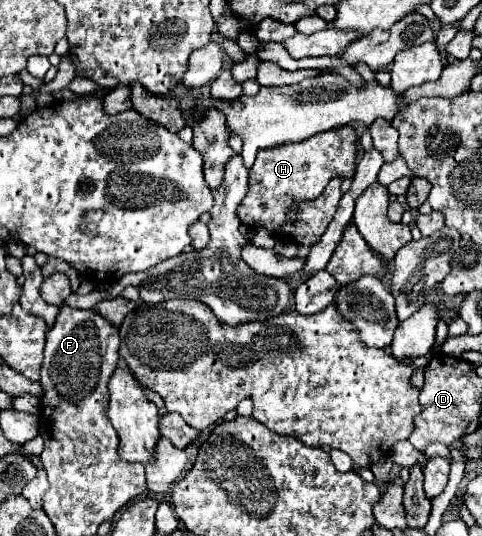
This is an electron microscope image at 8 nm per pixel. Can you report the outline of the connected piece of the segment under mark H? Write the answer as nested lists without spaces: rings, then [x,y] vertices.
[[[344,125],[334,131],[318,133],[298,145],[280,145],[274,149],[264,149],[256,157],[254,167],[250,169],[250,187],[238,207],[238,215],[244,225],[268,227],[274,235],[284,223],[294,221],[294,201],[318,197],[330,179],[334,177],[352,177],[356,165],[356,145],[358,137],[352,127]]]

